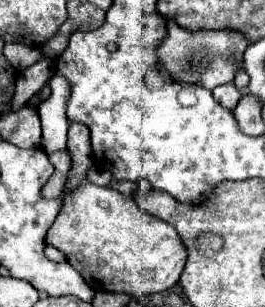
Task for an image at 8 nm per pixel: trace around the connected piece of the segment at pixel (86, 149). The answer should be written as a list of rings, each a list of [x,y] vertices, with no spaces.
[[[70,123],[70,129],[68,129],[68,153],[72,157],[72,169],[68,173],[68,179],[66,179],[66,187],[64,187],[64,195],[70,193],[70,189],[76,189],[84,177],[86,177],[86,171],[92,163],[92,149],[90,149],[90,131],[86,129],[86,125],[80,125],[80,123]]]

